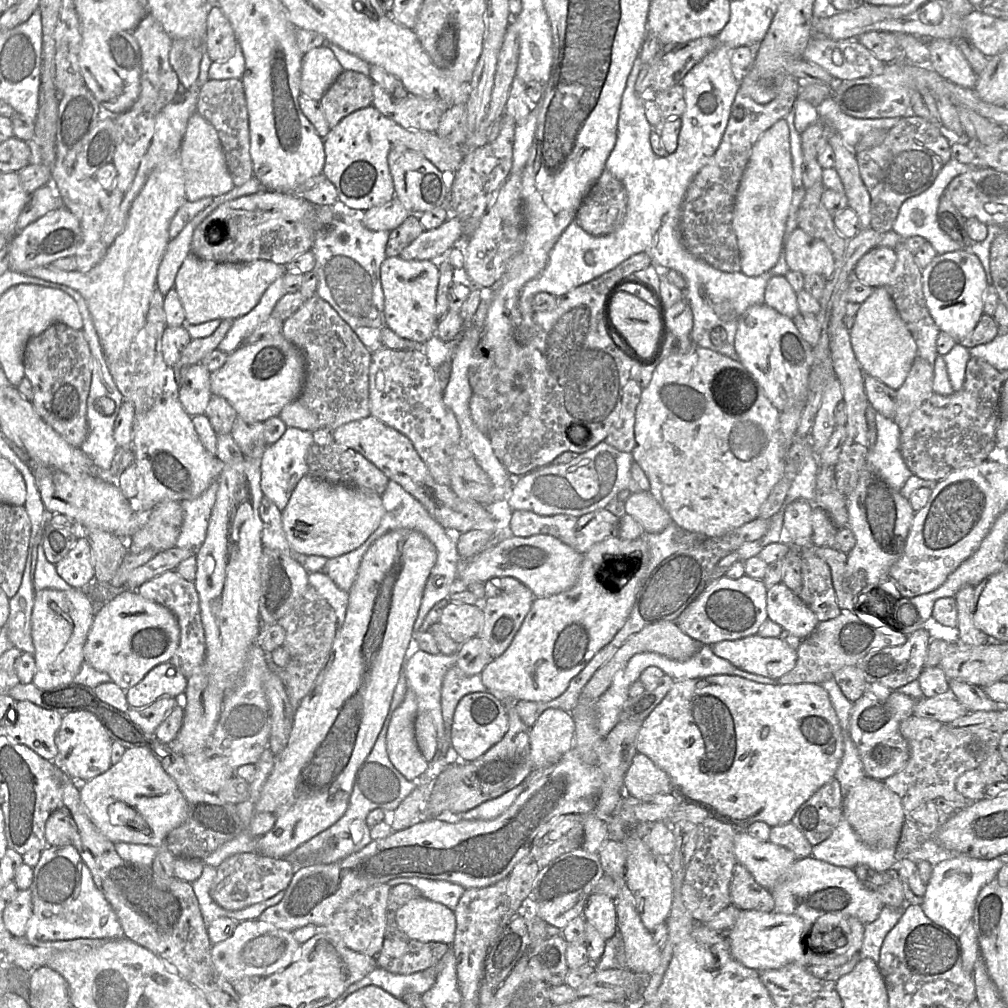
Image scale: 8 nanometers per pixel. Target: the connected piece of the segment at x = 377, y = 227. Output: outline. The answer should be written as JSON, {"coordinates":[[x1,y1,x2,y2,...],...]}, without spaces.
{"coordinates":[[396,198,374,206,366,211,362,216,363,225,372,231,391,231,398,227,411,213]]}

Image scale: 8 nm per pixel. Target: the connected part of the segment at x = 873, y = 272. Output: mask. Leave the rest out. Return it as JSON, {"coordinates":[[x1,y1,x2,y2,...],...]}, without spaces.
{"coordinates":[[877,246,867,252,856,264,854,277,873,288,884,287,897,260,893,248]]}

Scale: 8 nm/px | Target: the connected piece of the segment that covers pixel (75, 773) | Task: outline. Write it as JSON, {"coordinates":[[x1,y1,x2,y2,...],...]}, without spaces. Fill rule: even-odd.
{"coordinates":[[71,712,63,715,54,740,58,755,53,762,78,783,99,776,112,766,111,741,100,722,89,712]]}

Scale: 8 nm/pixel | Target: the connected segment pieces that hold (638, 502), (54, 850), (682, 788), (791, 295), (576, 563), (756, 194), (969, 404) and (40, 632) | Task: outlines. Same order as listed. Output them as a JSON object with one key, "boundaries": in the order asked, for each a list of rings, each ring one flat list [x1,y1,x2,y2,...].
{"boundaries":[[[649,491,632,493,624,505,625,512,633,517,645,532,659,533,672,522,669,513]],[[72,844,60,847,48,846,41,852,33,868,33,880,29,887,33,912,27,922,25,937,30,942,69,941,76,939,112,940,124,937,120,921,102,892,96,887,91,872]],[[714,675,675,681,652,712,641,723,636,737,637,753,647,756,664,770,672,782,674,793,680,801,699,804,707,809,710,817,732,826,736,831,745,831,754,822,764,822,776,827,790,822,798,808,820,787,835,778,836,770,844,753,844,742,839,720,826,690,820,684,760,684,739,676]],[[784,276,771,278,765,288,765,304,793,319,799,312,797,294]],[[505,535,494,547,483,549,465,561,450,586,452,593,464,591,472,583,485,584,493,578,511,577,531,590,535,598,547,597,571,588,577,581,583,554,550,535,516,537]],[[785,119,768,129,752,148,738,187,733,227,741,259,741,272,748,277,772,269,784,250,784,234,794,186,790,129]],[[972,357,961,390,947,396,933,393,923,402,911,414,900,436,900,451,912,474,939,482,956,469,987,460,996,448,996,432,1003,419,1000,407,1003,384,999,370,981,358]],[[85,589,35,591,31,612,31,638,35,672,32,684,51,689,73,682,83,662,83,646,93,621,93,604]]]}

